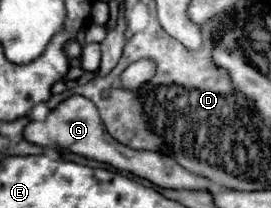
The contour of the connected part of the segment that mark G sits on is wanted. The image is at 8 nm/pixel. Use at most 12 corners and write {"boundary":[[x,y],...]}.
{"boundary":[[71,95],[23,137],[131,171],[157,187],[209,189],[167,155],[117,143]]}

